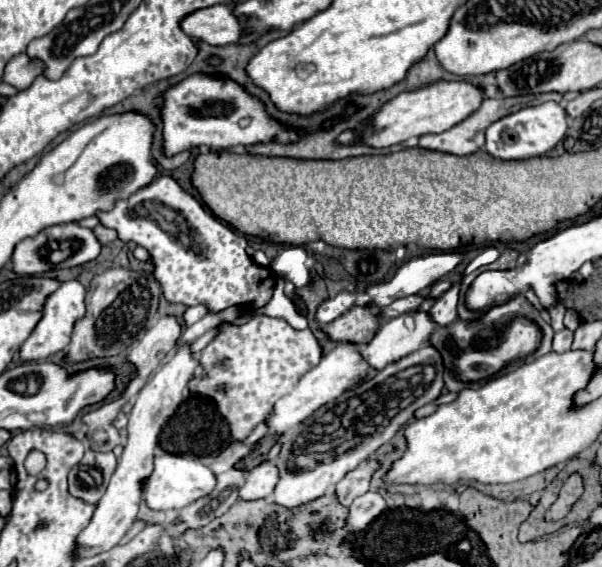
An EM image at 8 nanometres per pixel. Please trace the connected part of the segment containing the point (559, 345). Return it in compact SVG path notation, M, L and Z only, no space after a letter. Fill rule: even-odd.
M563 329L563 331L555 333L555 337L553 337L553 351L565 353L571 349L571 343L573 343L573 333L569 329Z

